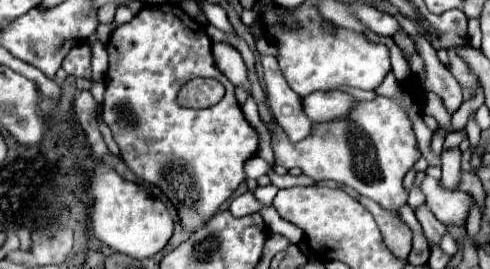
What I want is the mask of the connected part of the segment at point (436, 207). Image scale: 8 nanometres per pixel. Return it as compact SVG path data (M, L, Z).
M426 177L422 183L422 191L426 195L426 205L432 213L448 227L464 227L468 219L468 211L472 207L472 197L462 191L446 191L432 177Z

